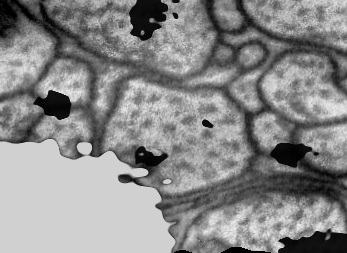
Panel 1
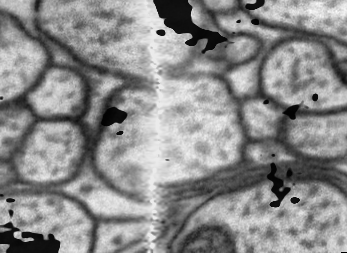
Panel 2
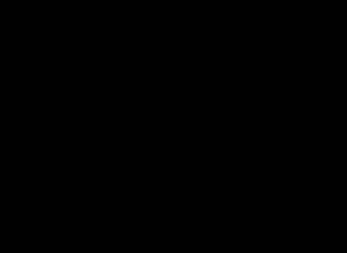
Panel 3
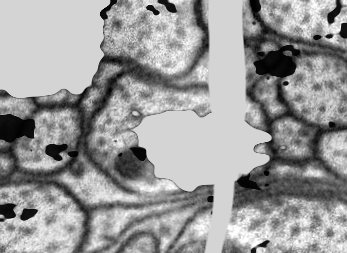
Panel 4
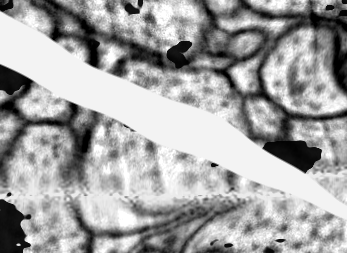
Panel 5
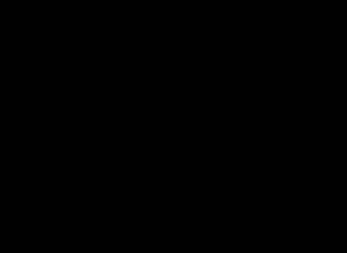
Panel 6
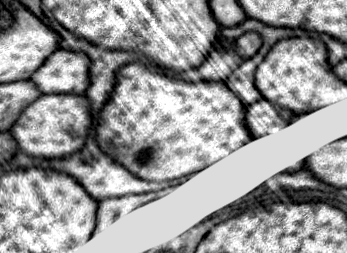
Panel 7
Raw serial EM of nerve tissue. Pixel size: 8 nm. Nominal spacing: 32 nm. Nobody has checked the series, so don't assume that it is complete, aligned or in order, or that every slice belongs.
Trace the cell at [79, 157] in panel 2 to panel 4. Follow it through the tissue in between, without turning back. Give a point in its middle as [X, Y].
[52, 139]

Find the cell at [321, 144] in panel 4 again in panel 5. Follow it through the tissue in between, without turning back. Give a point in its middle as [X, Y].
[332, 140]

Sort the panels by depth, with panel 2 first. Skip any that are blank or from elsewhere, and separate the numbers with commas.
2, 5, 1, 7, 4

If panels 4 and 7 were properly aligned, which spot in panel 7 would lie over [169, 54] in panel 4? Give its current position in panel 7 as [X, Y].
[180, 46]

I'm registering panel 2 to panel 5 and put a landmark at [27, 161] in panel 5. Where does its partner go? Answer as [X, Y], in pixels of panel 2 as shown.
[39, 158]

